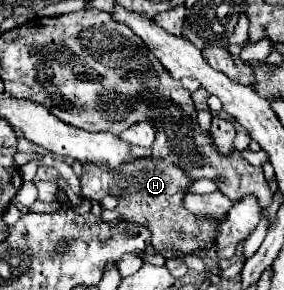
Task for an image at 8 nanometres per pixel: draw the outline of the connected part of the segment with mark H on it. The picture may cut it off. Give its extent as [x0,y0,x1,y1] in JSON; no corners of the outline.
[80,156,216,254]

